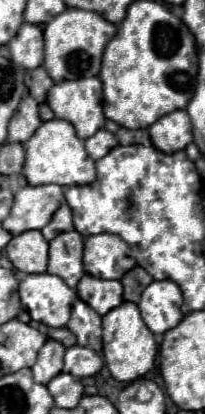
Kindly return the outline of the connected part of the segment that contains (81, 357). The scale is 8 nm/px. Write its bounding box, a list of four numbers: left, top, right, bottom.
[64,347,104,377]

